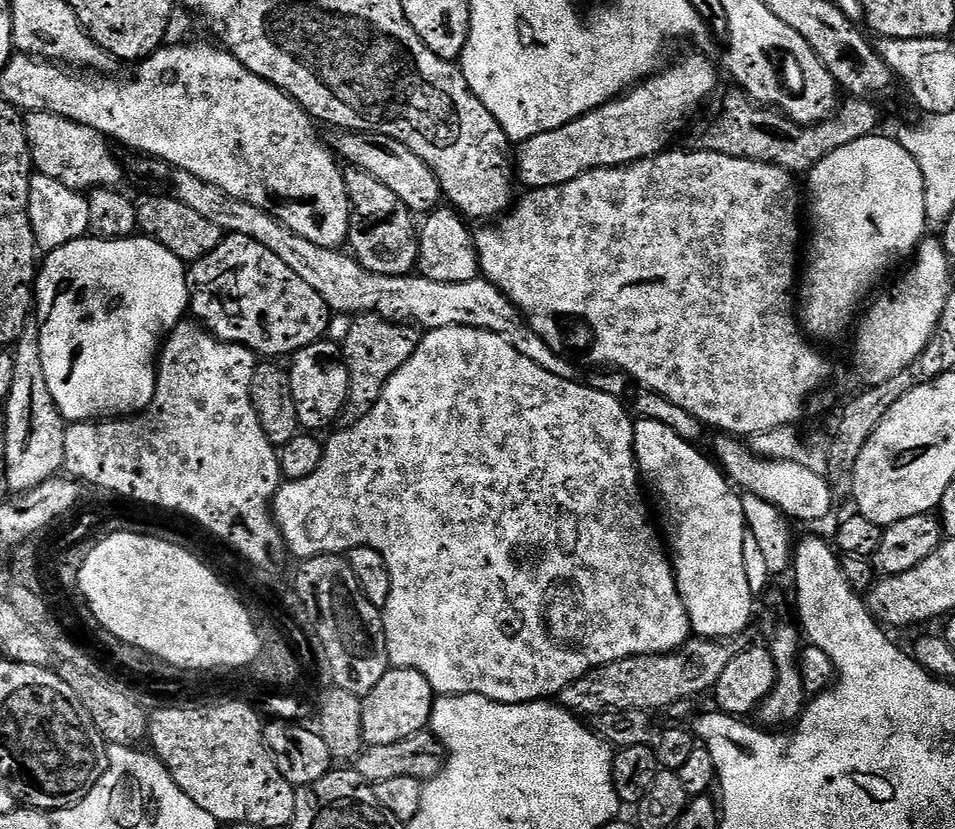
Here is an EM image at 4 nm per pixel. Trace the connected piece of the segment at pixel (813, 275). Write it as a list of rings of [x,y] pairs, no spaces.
[[[880,135],[858,138],[858,142],[850,142],[850,146],[826,154],[826,158],[822,158],[822,162],[818,162],[806,176],[806,216],[812,219],[812,245],[809,248],[807,245],[808,265],[805,268],[803,265],[798,280],[798,319],[803,331],[817,341],[842,335],[848,323],[850,328],[858,316],[856,307],[869,299],[868,291],[903,256],[913,255],[916,245],[925,239],[924,228],[929,227],[926,190],[918,162],[910,158],[910,150],[906,150],[899,139],[892,137],[891,140]]]

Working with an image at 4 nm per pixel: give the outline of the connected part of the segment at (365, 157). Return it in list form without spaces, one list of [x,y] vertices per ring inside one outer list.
[[[340,130],[335,135],[332,144],[330,140],[331,151],[345,165],[372,175],[390,190],[394,190],[413,214],[427,214],[441,207],[442,193],[434,170],[430,170],[430,166],[426,166],[426,162],[422,162],[422,158],[418,158],[410,146],[402,146],[402,142],[377,132]]]

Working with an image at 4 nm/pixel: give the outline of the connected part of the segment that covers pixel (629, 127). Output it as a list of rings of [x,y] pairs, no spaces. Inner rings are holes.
[[[688,56],[681,64],[667,68],[657,75],[639,81],[609,104],[582,114],[582,118],[566,126],[558,126],[558,130],[546,130],[546,134],[534,134],[534,138],[519,141],[514,152],[514,172],[519,183],[521,180],[528,190],[562,186],[599,168],[622,168],[625,164],[633,164],[635,160],[660,155],[671,145],[668,143],[687,126],[688,119],[711,98],[712,91],[716,88],[716,68],[704,56]]]

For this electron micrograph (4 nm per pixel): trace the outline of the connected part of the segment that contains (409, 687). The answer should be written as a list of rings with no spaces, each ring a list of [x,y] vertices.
[[[389,667],[388,672],[382,674],[382,682],[378,682],[378,686],[374,686],[374,690],[363,697],[360,706],[360,735],[363,743],[368,746],[390,746],[390,742],[402,742],[402,738],[425,731],[432,719],[433,703],[432,686],[422,674],[418,674],[418,670]]]

